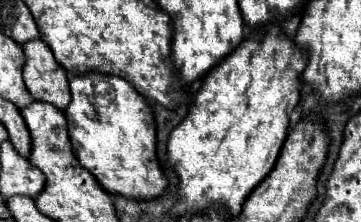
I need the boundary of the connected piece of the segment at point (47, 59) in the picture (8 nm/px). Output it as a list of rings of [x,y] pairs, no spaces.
[[[40,38],[22,44],[22,50],[26,56],[22,78],[32,98],[64,110],[70,100],[66,70],[56,62],[52,50]]]

